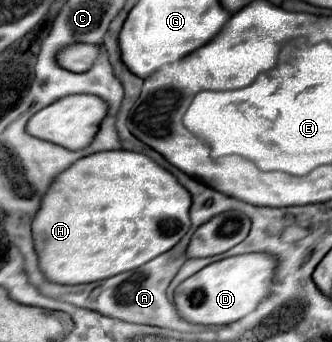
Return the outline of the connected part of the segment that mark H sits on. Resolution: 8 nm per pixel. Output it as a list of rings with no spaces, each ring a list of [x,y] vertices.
[[[107,150],[85,156],[53,180],[33,216],[31,234],[39,258],[39,270],[55,284],[87,284],[135,270],[171,250],[185,236],[189,230],[189,204],[189,192],[177,184],[177,178],[145,154]]]

